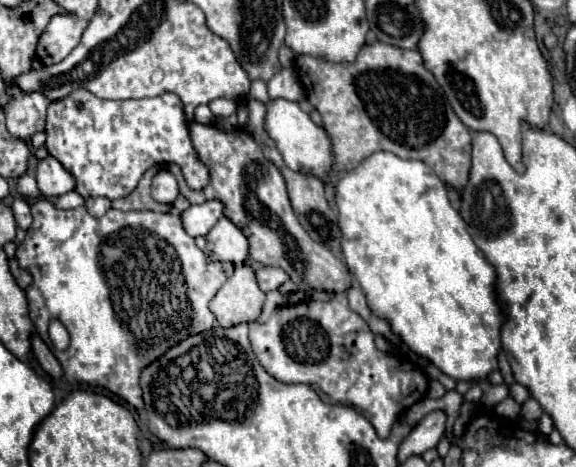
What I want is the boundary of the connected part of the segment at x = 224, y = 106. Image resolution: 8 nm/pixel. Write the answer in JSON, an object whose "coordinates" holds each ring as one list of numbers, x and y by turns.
{"coordinates":[[216,98,216,100,212,100,208,106,210,106,210,110,212,110,216,116,230,116,230,114,234,114,236,108,238,108,238,104,236,104,234,100,228,100,228,98]]}

